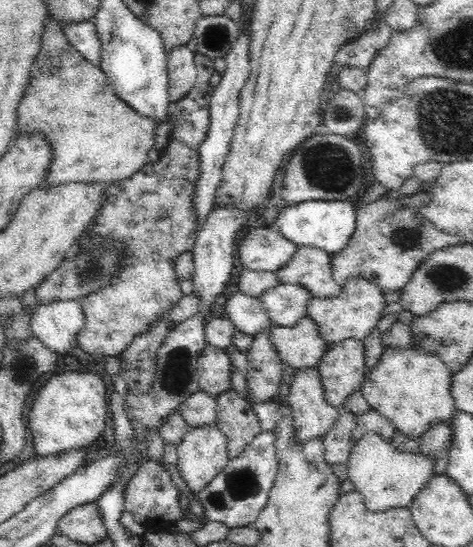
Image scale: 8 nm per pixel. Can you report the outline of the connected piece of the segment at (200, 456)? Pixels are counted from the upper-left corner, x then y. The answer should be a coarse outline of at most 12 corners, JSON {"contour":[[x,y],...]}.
{"contour":[[215,423],[189,429],[177,467],[199,493],[227,467],[227,438]]}

